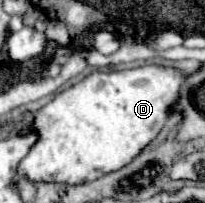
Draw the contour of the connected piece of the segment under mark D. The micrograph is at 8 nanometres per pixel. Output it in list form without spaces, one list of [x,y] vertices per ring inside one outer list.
[[[138,66],[128,70],[92,72],[82,82],[66,88],[64,92],[56,94],[48,104],[44,104],[34,114],[34,122],[30,128],[18,130],[18,134],[26,134],[30,130],[38,134],[38,140],[18,166],[18,178],[30,182],[60,182],[68,186],[80,186],[124,168],[162,130],[184,78],[184,74],[176,74],[172,68],[166,66]]]

